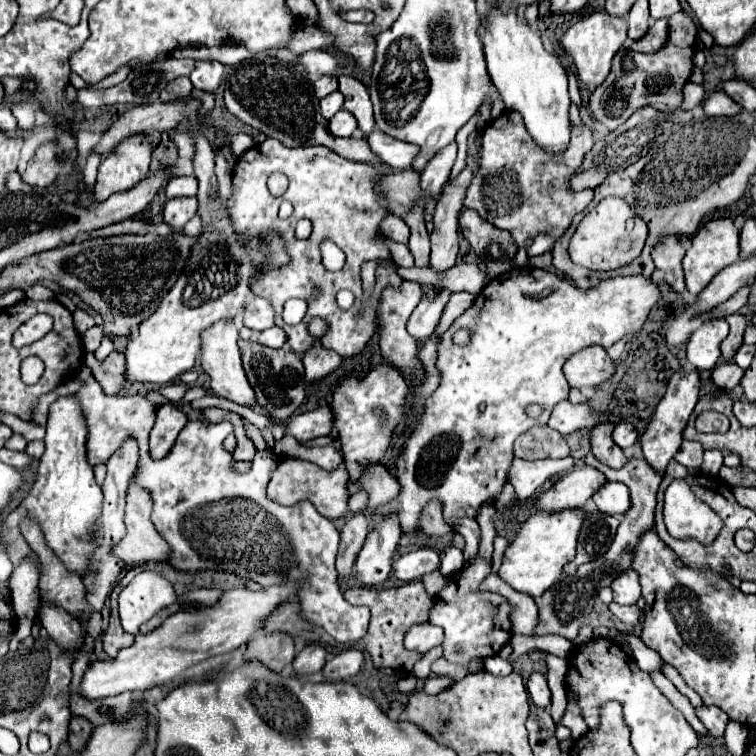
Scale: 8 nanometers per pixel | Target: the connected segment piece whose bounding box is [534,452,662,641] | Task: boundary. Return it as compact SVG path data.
M590 452L583 458L583 461L594 465L596 469L602 469L602 473L610 479L610 481L620 481L630 489L630 497L632 497L632 507L630 511L624 515L624 520L620 522L614 543L612 547L606 551L606 555L602 555L602 559L594 559L590 563L584 563L578 567L578 571L572 577L562 577L558 583L554 583L548 591L544 591L544 595L540 595L536 601L538 609L540 609L540 623L536 627L536 635L546 635L546 633L556 633L562 635L570 641L574 641L580 633L580 627L586 619L586 615L592 611L594 601L592 597L598 595L598 591L602 587L608 587L612 583L612 579L616 579L622 571L628 571L632 567L632 559L634 559L634 549L640 540L640 536L648 529L654 527L654 509L656 509L656 493L662 481L662 475L656 473L644 459L634 459L630 457L630 461L622 467L622 469L610 469L606 465L602 465L600 461L594 459Z

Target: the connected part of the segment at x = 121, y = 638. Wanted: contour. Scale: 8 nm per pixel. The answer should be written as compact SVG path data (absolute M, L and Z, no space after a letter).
M112 599L112 613L110 613L110 623L108 623L108 629L102 637L102 643L104 643L104 651L110 655L110 657L116 657L120 649L124 647L130 647L134 643L134 635L126 633L120 625L120 619L118 619L118 611L116 611L116 599Z

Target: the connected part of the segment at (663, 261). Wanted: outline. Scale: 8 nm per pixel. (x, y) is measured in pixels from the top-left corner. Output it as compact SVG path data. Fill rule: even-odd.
M664 235L652 251L652 259L654 259L656 267L660 267L664 271L666 283L678 293L682 293L686 289L684 273L682 273L682 257L686 255L688 247L690 247L690 237Z

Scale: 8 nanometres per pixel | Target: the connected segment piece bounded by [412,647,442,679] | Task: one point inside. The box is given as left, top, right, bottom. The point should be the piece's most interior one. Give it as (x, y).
(421, 668)

